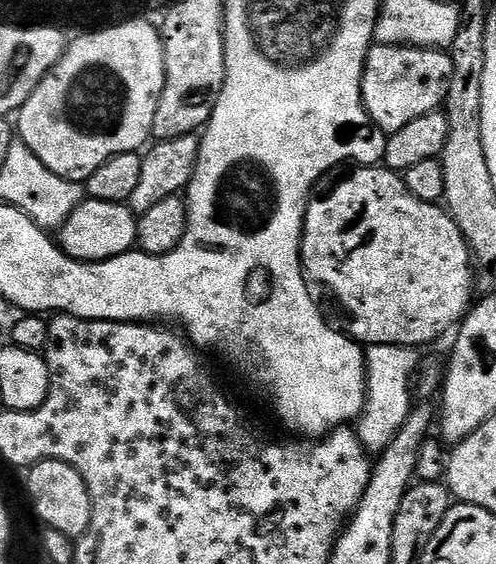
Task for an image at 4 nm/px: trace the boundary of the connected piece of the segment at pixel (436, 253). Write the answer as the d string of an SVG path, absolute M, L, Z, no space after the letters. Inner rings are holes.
M353 167L350 173L338 172L336 175L326 175L321 178L309 194L309 206L305 212L305 226L303 227L303 239L301 240L301 266L305 269L306 278L310 282L318 281L329 288L329 293L349 312L348 336L362 346L370 345L408 345L410 347L422 347L437 341L445 332L456 330L465 319L474 304L475 296L475 270L473 268L473 254L469 252L469 245L461 229L455 223L449 210L440 204L423 199L415 199L411 191L407 191L404 180L392 169L384 167Z

